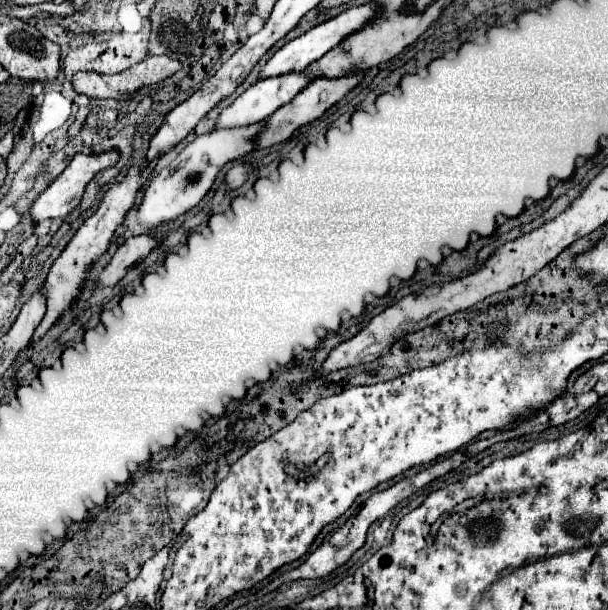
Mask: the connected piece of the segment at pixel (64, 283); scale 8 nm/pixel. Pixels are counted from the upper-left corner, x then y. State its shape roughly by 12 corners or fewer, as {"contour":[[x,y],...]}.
{"contour":[[157,159],[131,165],[83,221],[45,281],[43,337],[79,295],[91,263]]}

